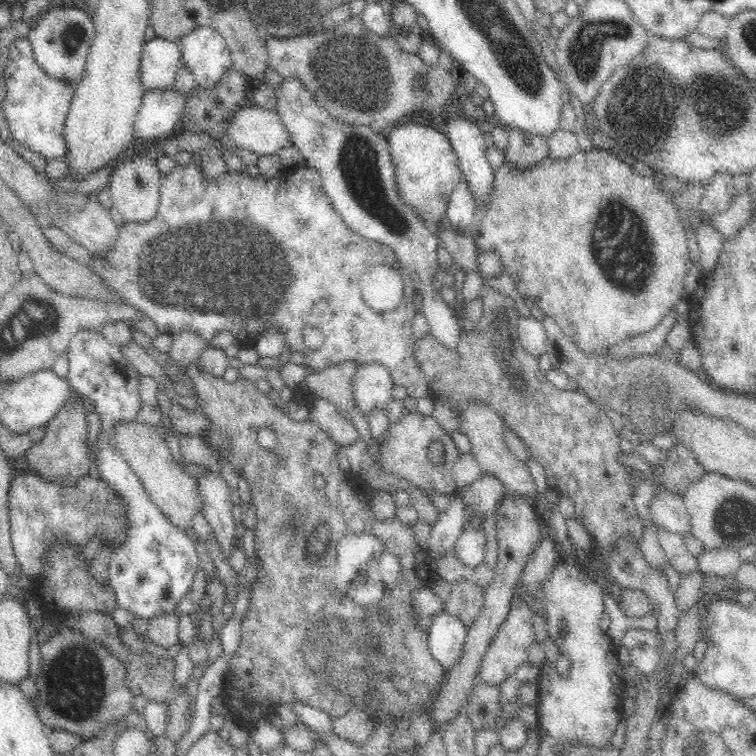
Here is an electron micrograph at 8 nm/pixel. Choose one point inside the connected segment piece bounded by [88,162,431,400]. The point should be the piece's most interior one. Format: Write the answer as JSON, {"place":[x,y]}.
{"place":[233,253]}

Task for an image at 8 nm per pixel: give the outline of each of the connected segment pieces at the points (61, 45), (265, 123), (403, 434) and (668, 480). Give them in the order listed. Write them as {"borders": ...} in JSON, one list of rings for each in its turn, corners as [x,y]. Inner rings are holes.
{"borders":[[[[51,7],[28,36],[34,56],[50,77],[78,84],[95,37],[93,17],[78,7]]],[[[250,102],[234,112],[226,133],[231,146],[252,150],[260,156],[276,154],[282,146],[291,144],[290,131],[284,126],[278,113]]],[[[417,409],[405,410],[398,422],[390,423],[385,437],[378,443],[379,451],[377,456],[373,457],[373,462],[380,473],[406,480],[414,488],[426,493],[434,491],[436,494],[452,496],[453,491],[458,489],[453,480],[452,467],[460,452],[451,436],[440,428],[432,415],[423,416]],[[432,444],[439,444],[441,448],[441,459],[437,463],[430,459]]],[[[674,445],[664,453],[662,488],[681,496],[691,484],[704,476],[704,468],[683,446]]]]}

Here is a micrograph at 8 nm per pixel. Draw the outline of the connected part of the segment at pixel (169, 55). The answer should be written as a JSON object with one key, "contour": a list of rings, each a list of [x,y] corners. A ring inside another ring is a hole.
{"contour":[[[158,37],[144,43],[140,79],[145,91],[164,90],[174,84],[176,71],[183,64],[179,42]]]}

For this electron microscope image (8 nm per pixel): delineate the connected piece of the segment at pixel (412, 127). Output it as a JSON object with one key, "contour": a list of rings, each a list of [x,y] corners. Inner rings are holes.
{"contour":[[[398,124],[385,134],[392,162],[396,169],[396,185],[406,201],[432,232],[434,223],[444,220],[451,194],[464,179],[460,161],[446,133],[424,124]]]}

